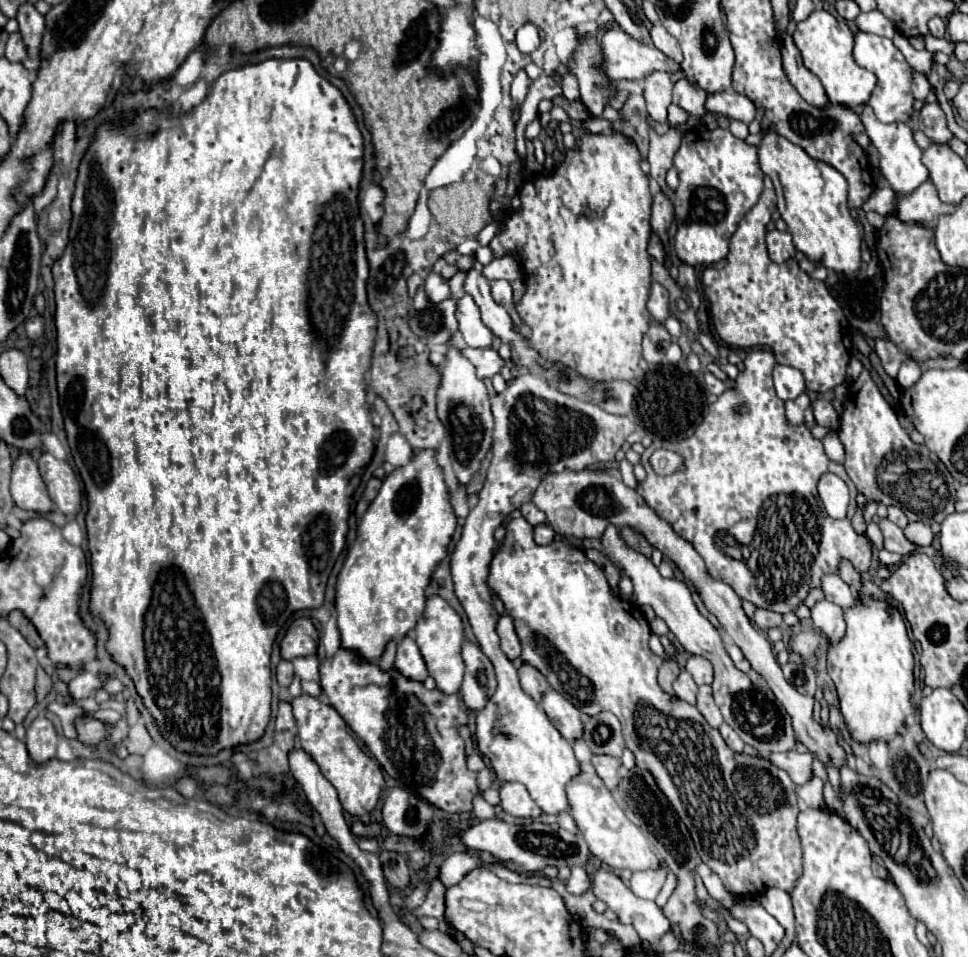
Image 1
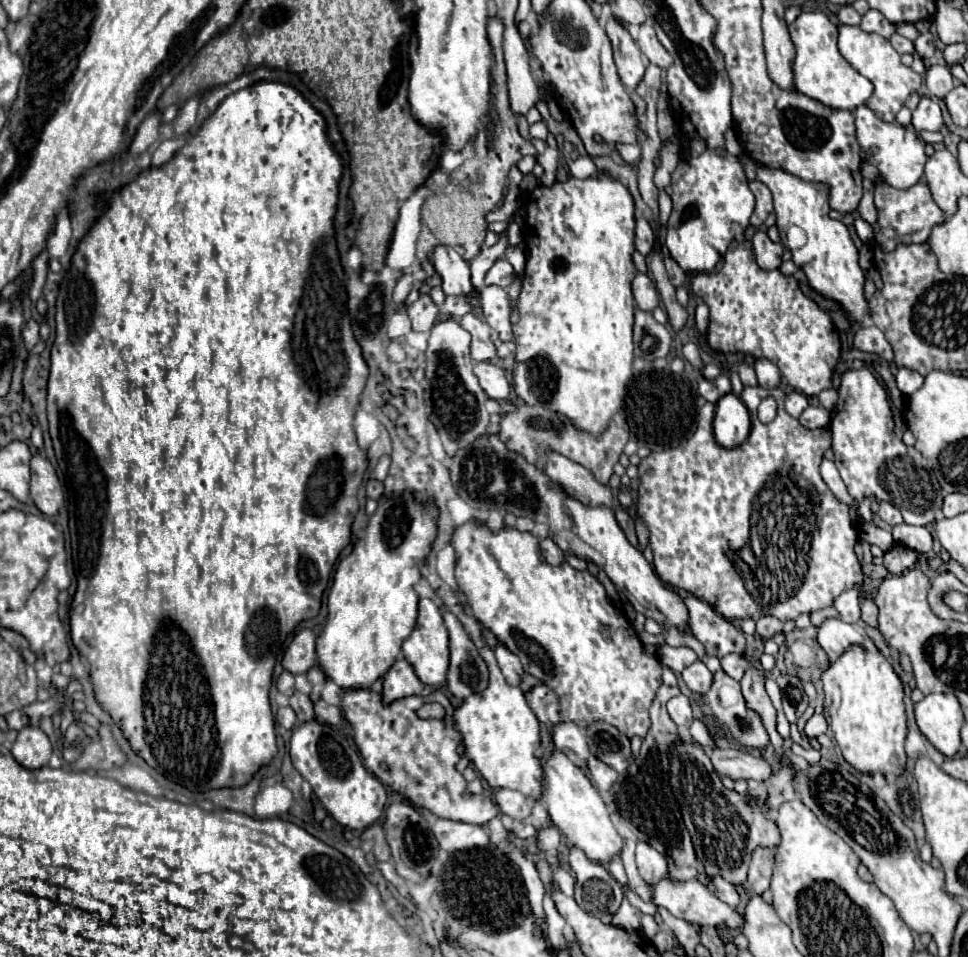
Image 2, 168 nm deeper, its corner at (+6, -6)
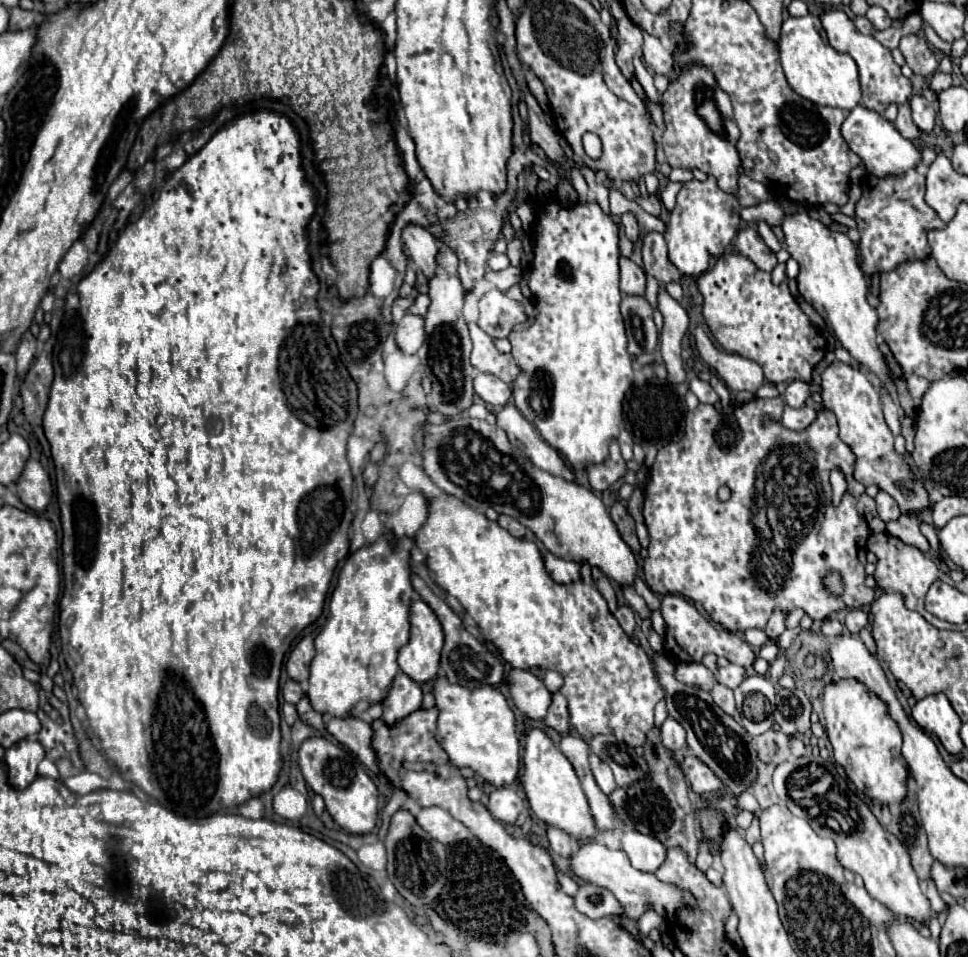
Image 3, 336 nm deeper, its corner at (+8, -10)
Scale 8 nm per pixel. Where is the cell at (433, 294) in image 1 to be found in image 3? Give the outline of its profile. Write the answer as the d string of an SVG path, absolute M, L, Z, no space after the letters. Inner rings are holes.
M403 315L403 319L395 327L395 341L403 349L403 353L417 353L417 349L425 341L425 327L423 327L423 317L419 315Z

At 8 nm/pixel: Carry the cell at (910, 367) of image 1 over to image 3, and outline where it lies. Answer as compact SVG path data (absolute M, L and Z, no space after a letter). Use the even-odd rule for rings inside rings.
M907 375L905 381L907 381L907 391L909 391L909 395L911 395L915 401L919 401L919 399L923 397L923 393L929 389L929 381L925 381L923 377Z

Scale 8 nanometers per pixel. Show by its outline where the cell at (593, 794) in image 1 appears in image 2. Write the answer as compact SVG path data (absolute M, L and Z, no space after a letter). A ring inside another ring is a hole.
M553 751L545 759L543 771L545 771L543 797L547 801L547 809L553 825L567 837L571 845L585 851L589 859L599 863L609 863L615 853L621 853L623 839L619 837L615 825L611 823L603 799L599 797L597 789L591 785L587 775L561 751Z

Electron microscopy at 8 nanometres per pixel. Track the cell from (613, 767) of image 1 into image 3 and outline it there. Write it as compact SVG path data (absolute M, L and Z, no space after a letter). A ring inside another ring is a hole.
M589 755L589 763L591 763L591 771L595 775L595 781L599 785L599 789L609 795L617 785L615 785L615 779L613 779L613 773L609 769L609 765L605 765L597 755Z

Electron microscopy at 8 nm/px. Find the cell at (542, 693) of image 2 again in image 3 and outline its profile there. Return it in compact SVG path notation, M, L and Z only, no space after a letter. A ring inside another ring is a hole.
M553 693L547 717L543 719L543 723L551 729L555 729L557 733L565 735L569 733L569 713L567 713L567 701L561 693Z

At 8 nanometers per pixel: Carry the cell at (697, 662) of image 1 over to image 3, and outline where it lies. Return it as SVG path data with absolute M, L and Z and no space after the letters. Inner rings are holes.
M679 663L675 669L675 679L691 685L691 687L699 687L703 691L711 691L713 689L713 673L703 665L703 663Z

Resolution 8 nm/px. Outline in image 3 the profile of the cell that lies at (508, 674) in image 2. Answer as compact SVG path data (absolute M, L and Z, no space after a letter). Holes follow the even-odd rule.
M515 667L507 671L505 679L517 709L523 711L533 721L543 721L549 707L549 697L551 697L543 681L537 679L533 673L525 669L515 669Z

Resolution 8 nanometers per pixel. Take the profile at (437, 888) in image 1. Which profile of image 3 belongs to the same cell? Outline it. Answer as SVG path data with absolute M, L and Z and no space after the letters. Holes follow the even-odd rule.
M439 807L421 809L419 815L417 815L417 823L433 839L441 841L443 845L457 843L457 841L463 841L463 839L469 839L471 837L471 831L463 823L459 823L445 809L439 809Z

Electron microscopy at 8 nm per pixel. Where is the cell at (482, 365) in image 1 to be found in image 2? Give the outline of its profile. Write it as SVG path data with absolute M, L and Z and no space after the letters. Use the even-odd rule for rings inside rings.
M481 361L473 367L483 391L495 399L495 401L503 401L509 397L511 393L511 385L505 377L505 371L497 365L497 363L491 363L491 361Z

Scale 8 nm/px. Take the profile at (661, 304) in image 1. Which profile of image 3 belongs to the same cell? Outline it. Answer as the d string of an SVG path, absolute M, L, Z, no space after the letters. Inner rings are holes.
M621 257L621 293L623 295L645 295L645 273L631 259Z

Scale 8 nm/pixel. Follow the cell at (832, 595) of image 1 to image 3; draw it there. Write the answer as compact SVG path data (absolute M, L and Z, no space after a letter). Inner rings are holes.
M849 609L845 613L845 627L851 631L851 633L859 633L865 625L867 625L867 613L861 611L861 609Z

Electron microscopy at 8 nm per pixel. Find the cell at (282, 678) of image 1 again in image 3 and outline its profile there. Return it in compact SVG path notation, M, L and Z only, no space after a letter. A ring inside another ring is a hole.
M289 679L283 685L283 699L285 699L285 703L293 703L295 705L301 699L301 695L303 695L303 689L301 689L301 685L297 681Z

